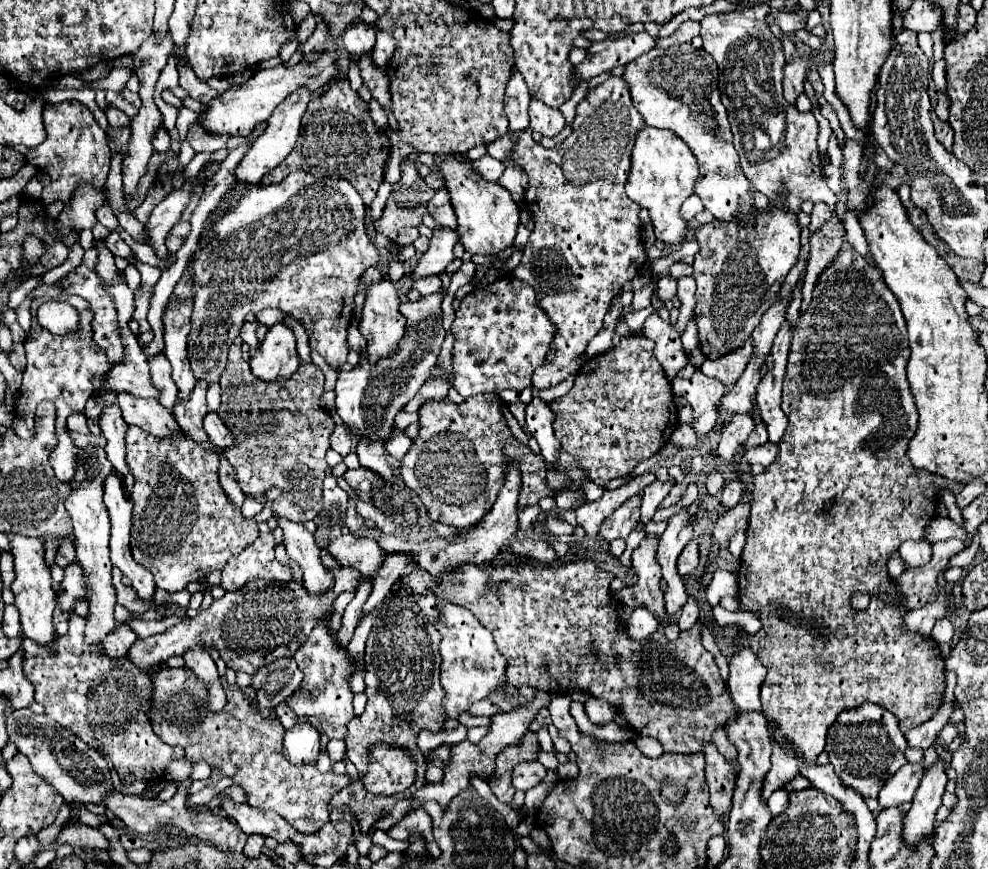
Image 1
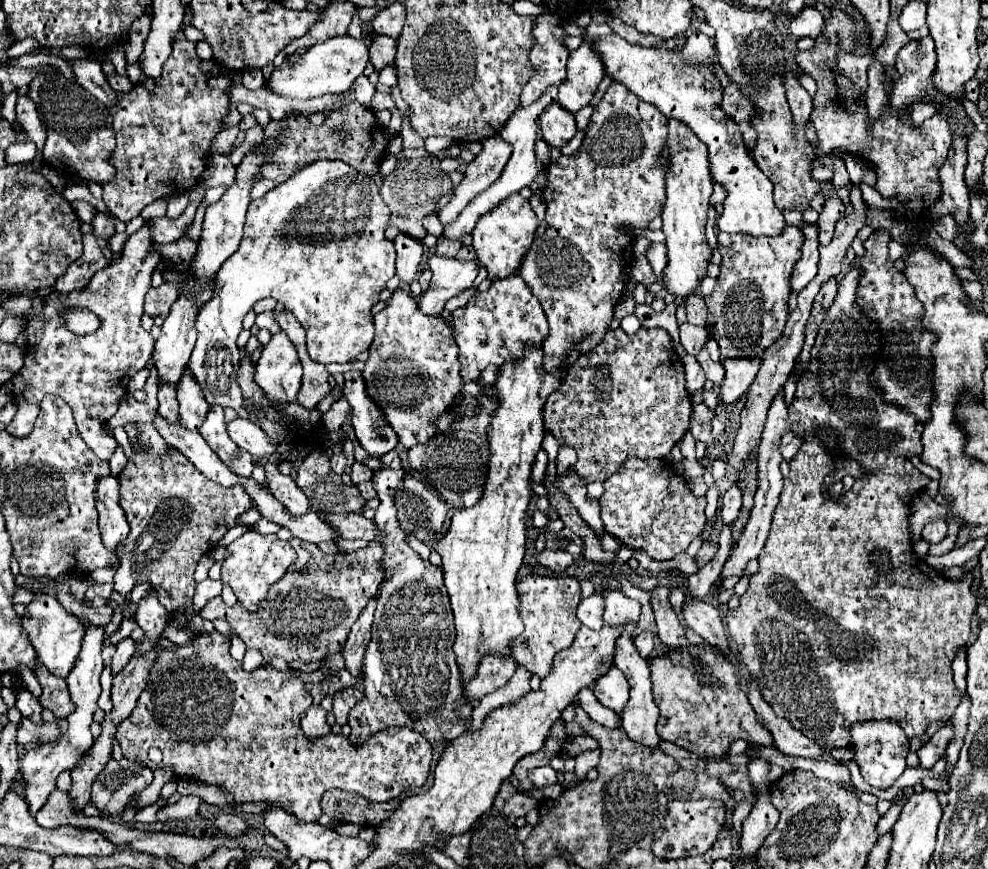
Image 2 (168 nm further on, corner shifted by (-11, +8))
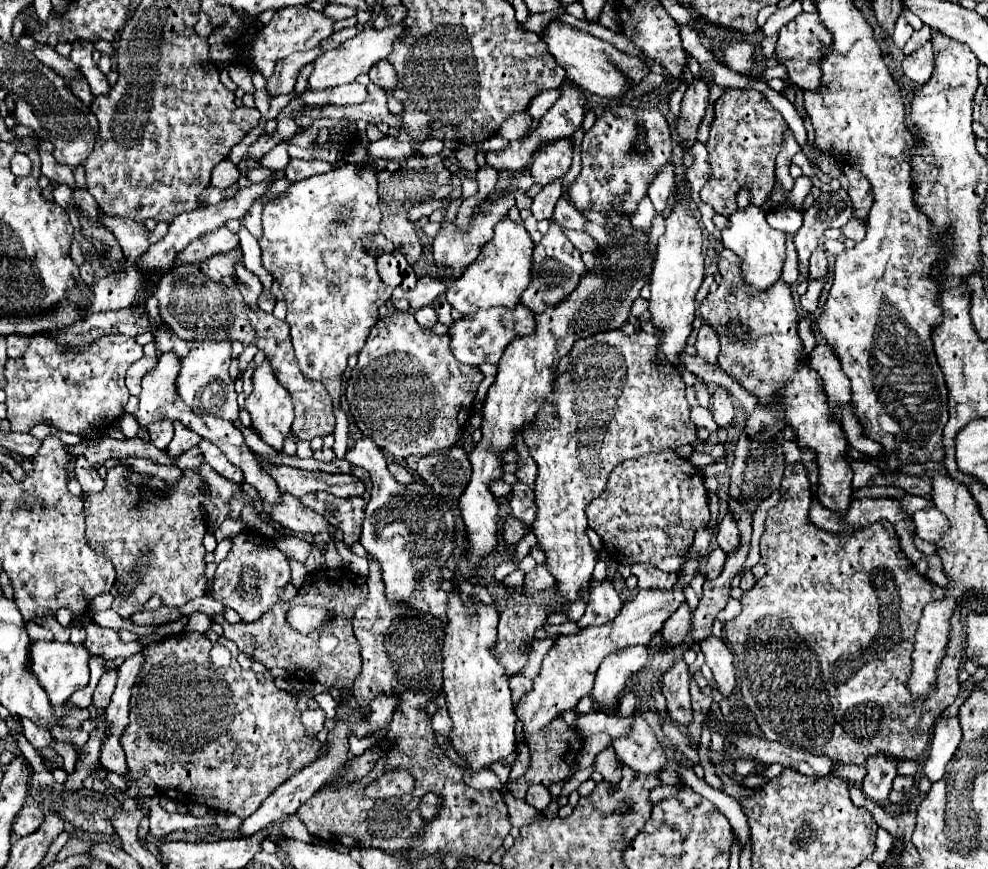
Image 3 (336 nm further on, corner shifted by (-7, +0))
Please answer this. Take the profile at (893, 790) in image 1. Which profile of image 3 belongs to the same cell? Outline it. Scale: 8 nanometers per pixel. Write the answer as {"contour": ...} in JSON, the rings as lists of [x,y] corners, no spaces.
{"contour":[[[957,716],[939,718],[939,722],[935,724],[935,730],[933,730],[933,748],[931,748],[931,754],[925,762],[927,766],[923,768],[925,776],[931,782],[937,782],[943,778],[945,766],[953,758],[959,742],[961,742],[959,718]]]}

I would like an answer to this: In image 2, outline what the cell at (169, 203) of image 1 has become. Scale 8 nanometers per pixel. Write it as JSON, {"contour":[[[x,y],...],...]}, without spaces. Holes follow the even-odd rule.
{"contour":[[[145,222],[143,228],[129,236],[123,246],[123,258],[109,268],[99,270],[83,290],[75,290],[63,298],[53,292],[45,299],[41,312],[29,316],[25,334],[25,366],[13,376],[13,400],[19,406],[13,422],[7,424],[7,432],[15,438],[25,438],[37,420],[39,404],[45,394],[61,396],[73,410],[77,430],[91,452],[103,460],[109,460],[115,452],[115,438],[105,434],[107,420],[117,412],[119,398],[127,394],[127,384],[133,374],[137,374],[153,352],[153,338],[141,326],[143,298],[151,286],[151,274],[159,266],[161,254],[151,240],[151,224]],[[69,306],[83,306],[93,310],[101,326],[93,334],[77,336],[65,328],[59,318],[60,309]]]}

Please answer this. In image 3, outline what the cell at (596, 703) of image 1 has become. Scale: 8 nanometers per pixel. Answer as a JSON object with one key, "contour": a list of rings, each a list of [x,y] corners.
{"contour":[[[629,646],[625,650],[609,654],[597,670],[591,698],[597,700],[601,706],[613,704],[619,692],[625,688],[627,678],[639,672],[645,666],[645,662],[647,662],[645,646]]]}

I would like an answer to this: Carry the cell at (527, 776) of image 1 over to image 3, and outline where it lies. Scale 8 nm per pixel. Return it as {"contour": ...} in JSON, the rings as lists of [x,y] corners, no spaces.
{"contour":[[[533,784],[533,786],[529,786],[525,800],[527,800],[527,804],[531,804],[533,808],[537,808],[539,812],[543,812],[543,810],[551,804],[549,790],[547,790],[545,786],[541,786],[541,784]]]}

